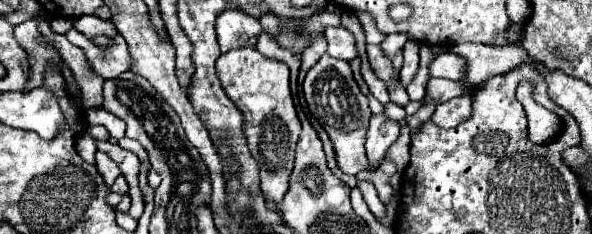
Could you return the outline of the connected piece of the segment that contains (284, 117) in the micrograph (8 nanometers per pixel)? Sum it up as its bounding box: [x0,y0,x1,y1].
[217,48,301,202]

